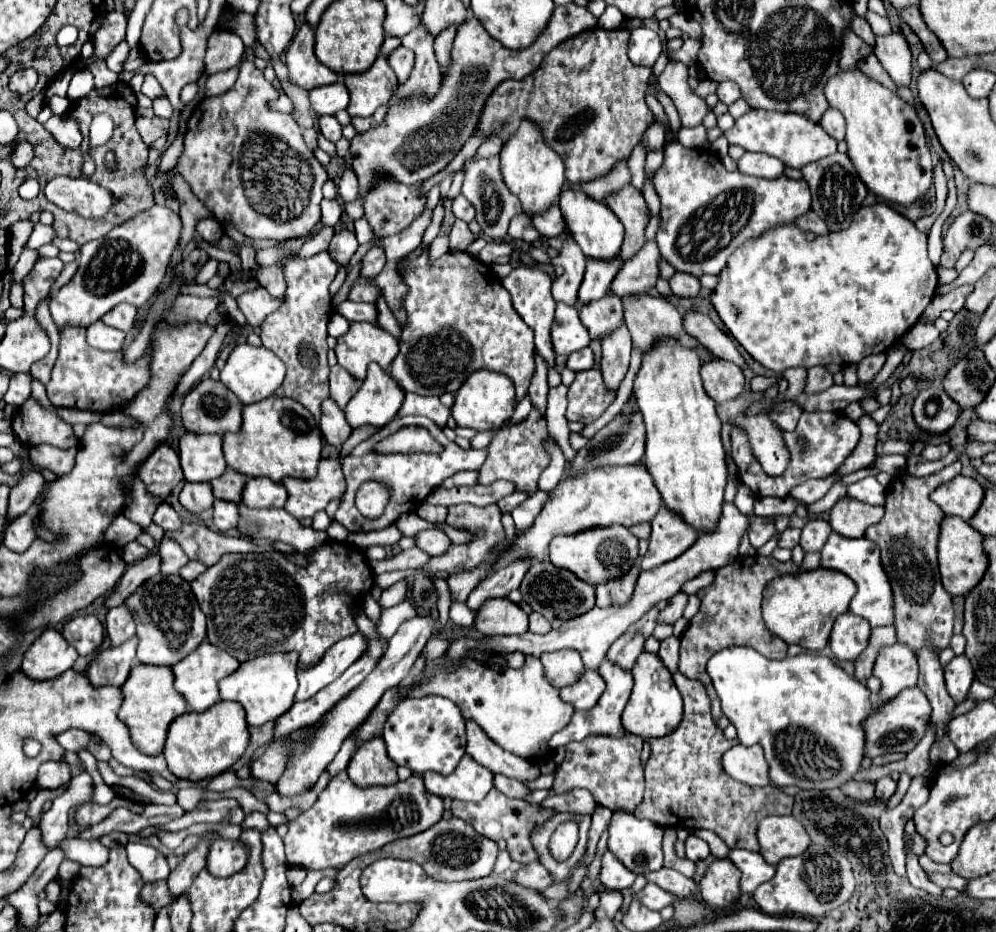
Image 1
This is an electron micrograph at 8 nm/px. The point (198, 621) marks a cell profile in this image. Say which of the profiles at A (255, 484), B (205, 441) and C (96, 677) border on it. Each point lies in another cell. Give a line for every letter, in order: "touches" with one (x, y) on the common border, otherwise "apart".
A: apart
B: apart
C: touches (136, 649)

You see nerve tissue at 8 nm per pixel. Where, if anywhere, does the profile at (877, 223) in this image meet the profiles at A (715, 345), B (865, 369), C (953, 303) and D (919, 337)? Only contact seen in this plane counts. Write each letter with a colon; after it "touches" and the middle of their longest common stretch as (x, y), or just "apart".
A: touches (733, 338)
B: touches (871, 355)
C: touches (927, 306)
D: touches (909, 329)

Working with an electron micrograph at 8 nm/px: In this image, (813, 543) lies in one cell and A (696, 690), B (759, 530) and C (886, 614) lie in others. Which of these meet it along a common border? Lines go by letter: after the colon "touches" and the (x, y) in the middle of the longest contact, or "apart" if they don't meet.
A: apart
B: apart
C: touches (825, 541)

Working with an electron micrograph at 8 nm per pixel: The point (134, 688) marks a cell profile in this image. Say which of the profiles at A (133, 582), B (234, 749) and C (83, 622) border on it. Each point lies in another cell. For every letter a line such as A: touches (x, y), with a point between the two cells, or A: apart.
A: apart
B: touches (169, 726)
C: apart

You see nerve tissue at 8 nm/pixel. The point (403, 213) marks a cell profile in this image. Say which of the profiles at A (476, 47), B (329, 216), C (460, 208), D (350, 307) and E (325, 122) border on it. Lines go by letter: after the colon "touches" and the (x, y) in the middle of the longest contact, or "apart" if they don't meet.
A: touches (402, 182)
B: apart
C: apart
D: apart
E: apart

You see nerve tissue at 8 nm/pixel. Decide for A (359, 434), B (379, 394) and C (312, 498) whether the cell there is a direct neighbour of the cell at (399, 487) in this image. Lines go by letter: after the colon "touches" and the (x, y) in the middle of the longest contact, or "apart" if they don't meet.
A: touches (361, 442)
B: touches (389, 422)
C: touches (344, 477)

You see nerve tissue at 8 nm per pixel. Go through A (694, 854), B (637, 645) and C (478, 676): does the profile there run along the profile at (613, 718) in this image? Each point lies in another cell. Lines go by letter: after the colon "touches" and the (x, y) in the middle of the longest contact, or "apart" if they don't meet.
A: apart
B: touches (617, 665)
C: touches (560, 731)

